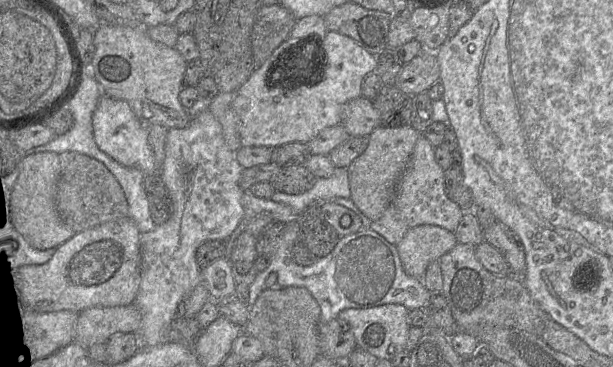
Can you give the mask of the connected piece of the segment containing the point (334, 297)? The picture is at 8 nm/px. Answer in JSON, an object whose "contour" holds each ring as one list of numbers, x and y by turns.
{"contour":[[298,222,284,224,287,226,278,239,278,250,273,261,256,275,249,286,250,303,265,289,267,277,274,272,277,282,273,288,304,287,311,293,320,306,321,323,338,318,339,312,347,308,401,304,409,311,419,308,427,310,431,292,422,279,404,271,396,246,371,228,362,228,359,232,341,237,327,256,318,258,309,266,302,266,294,261,292,254,293,246,299,241]]}

